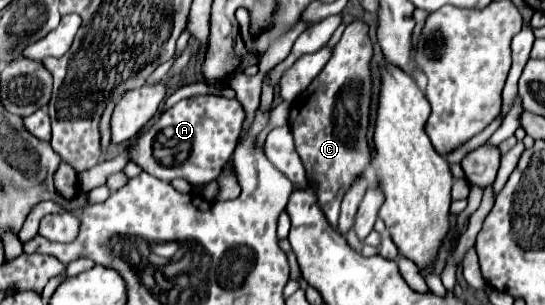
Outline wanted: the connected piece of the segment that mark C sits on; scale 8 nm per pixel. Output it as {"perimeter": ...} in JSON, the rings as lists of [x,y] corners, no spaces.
{"perimeter":[[[361,19],[345,27],[341,41],[331,51],[331,59],[311,85],[293,101],[289,111],[295,149],[303,161],[307,181],[315,187],[317,203],[333,229],[337,229],[339,205],[347,187],[365,171],[371,159],[367,129],[369,105],[373,99],[369,69],[373,47],[367,31],[369,27]]]}

